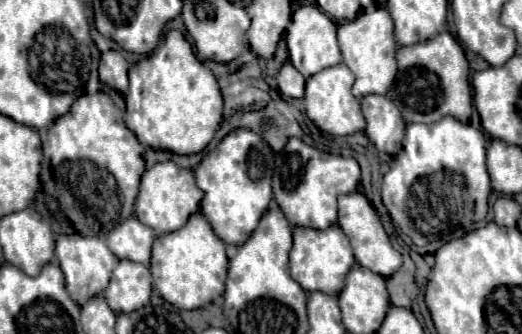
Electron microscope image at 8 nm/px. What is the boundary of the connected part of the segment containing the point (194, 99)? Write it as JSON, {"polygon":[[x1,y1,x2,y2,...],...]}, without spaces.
{"polygon":[[169,31,161,47,129,69,125,125,151,149,193,155,203,151,221,123,223,97,215,75,193,53,181,31]]}

